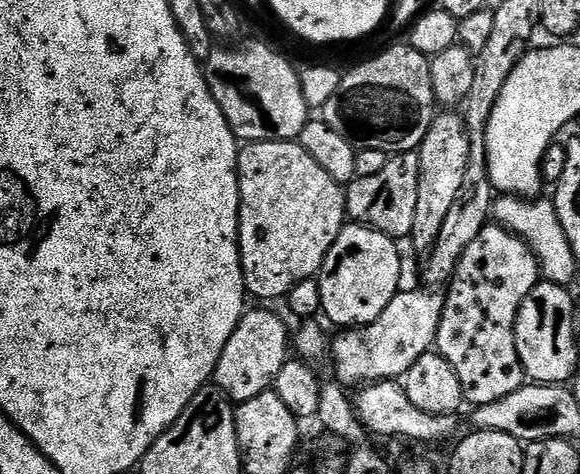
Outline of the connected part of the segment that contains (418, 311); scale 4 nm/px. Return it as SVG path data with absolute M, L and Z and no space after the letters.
M422 290L423 292L405 291L398 291L397 296L391 298L387 310L383 310L383 314L379 314L379 318L375 318L375 322L368 325L367 331L353 330L348 333L349 380L353 384L357 384L356 386L372 384L378 380L403 378L407 374L407 370L411 370L411 366L415 366L415 362L419 362L419 358L423 358L423 354L436 345L439 322L443 318L444 295L437 290Z

